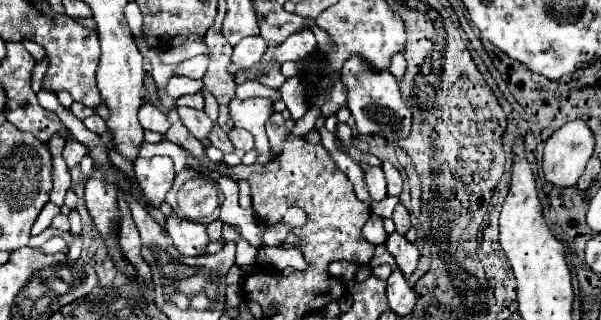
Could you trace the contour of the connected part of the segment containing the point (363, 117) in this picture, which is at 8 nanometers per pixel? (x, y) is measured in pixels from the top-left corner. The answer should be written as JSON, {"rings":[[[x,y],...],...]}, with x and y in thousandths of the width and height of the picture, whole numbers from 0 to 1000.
{"rings":[[[581,184],[571,209],[571,259],[577,259],[581,278],[577,334],[601,422],[634,422],[647,447],[661,447],[664,434],[681,428],[687,359],[667,309],[661,247],[647,222],[637,222],[637,234],[611,234],[611,222],[597,209],[597,184]]]}

